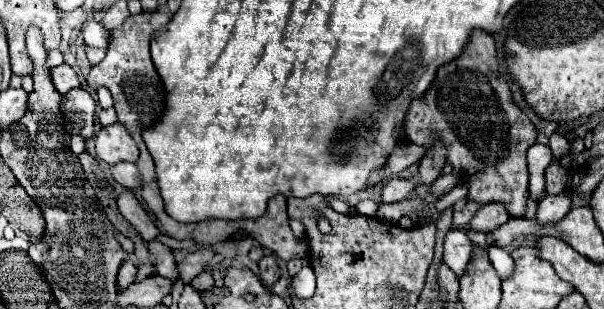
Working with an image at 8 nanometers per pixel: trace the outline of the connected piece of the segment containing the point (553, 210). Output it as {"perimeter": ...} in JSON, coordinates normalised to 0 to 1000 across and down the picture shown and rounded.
{"perimeter":[[[906,628],[889,667],[886,712],[892,718],[892,731],[922,725],[942,686],[942,667],[945,667],[945,634],[942,628],[922,628],[922,634]]]}

